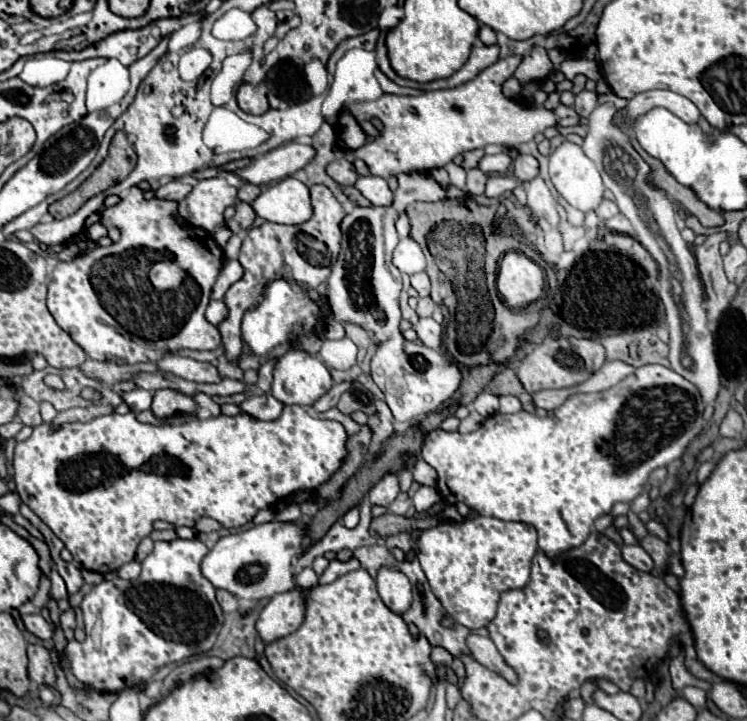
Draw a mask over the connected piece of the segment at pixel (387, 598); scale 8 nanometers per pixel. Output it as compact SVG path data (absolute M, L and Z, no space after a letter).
M383 567L377 573L377 591L383 599L383 603L397 615L403 615L413 597L411 597L411 583L409 579L399 571L399 569L391 569L391 567Z

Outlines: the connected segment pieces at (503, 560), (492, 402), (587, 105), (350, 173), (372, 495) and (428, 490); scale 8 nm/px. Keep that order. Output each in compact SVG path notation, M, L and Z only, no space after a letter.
M471 517L461 523L445 521L425 529L419 535L417 549L431 591L457 623L473 631L493 621L501 593L529 583L531 561L537 553L537 533L527 523Z
M479 393L479 397L475 399L475 409L483 415L483 417L491 417L499 411L499 399L491 393Z
M581 91L579 95L575 95L573 109L577 111L579 117L589 117L595 107L597 107L597 95L593 91Z
M345 157L335 159L335 161L327 167L327 173L329 173L339 185L355 185L355 181L359 179L353 163L347 161Z
M387 473L371 491L369 491L369 501L373 505L391 505L395 497L399 495L399 475L397 473Z
M421 485L419 491L413 495L413 505L417 511L427 511L439 501L439 493L435 487L425 487Z

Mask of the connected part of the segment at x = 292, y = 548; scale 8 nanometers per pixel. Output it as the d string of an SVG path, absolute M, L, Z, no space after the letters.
M265 523L253 529L231 533L221 537L215 547L201 561L201 573L215 589L225 589L237 599L269 599L277 593L291 591L295 587L295 577L291 569L291 559L299 553L305 537L305 527L301 523Z

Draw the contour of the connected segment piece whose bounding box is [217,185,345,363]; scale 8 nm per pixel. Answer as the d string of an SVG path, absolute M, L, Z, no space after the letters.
M325 185L311 187L311 207L313 207L313 217L301 225L279 225L265 221L263 225L249 229L239 251L239 263L245 269L245 273L225 293L223 303L227 305L229 315L217 325L223 339L227 361L231 363L239 361L239 355L235 355L235 325L241 323L243 313L261 299L263 285L267 285L273 279L285 277L295 285L301 285L305 289L315 289L321 281L329 277L331 265L337 261L339 255L339 241L341 241L339 223L345 217L345 209Z

